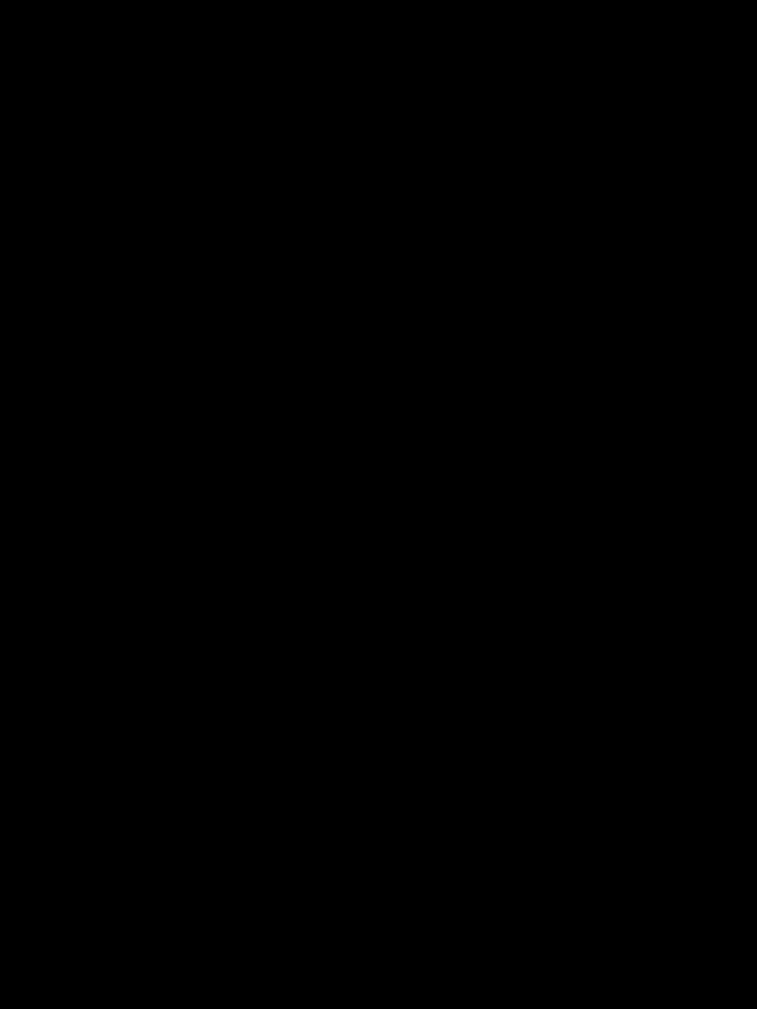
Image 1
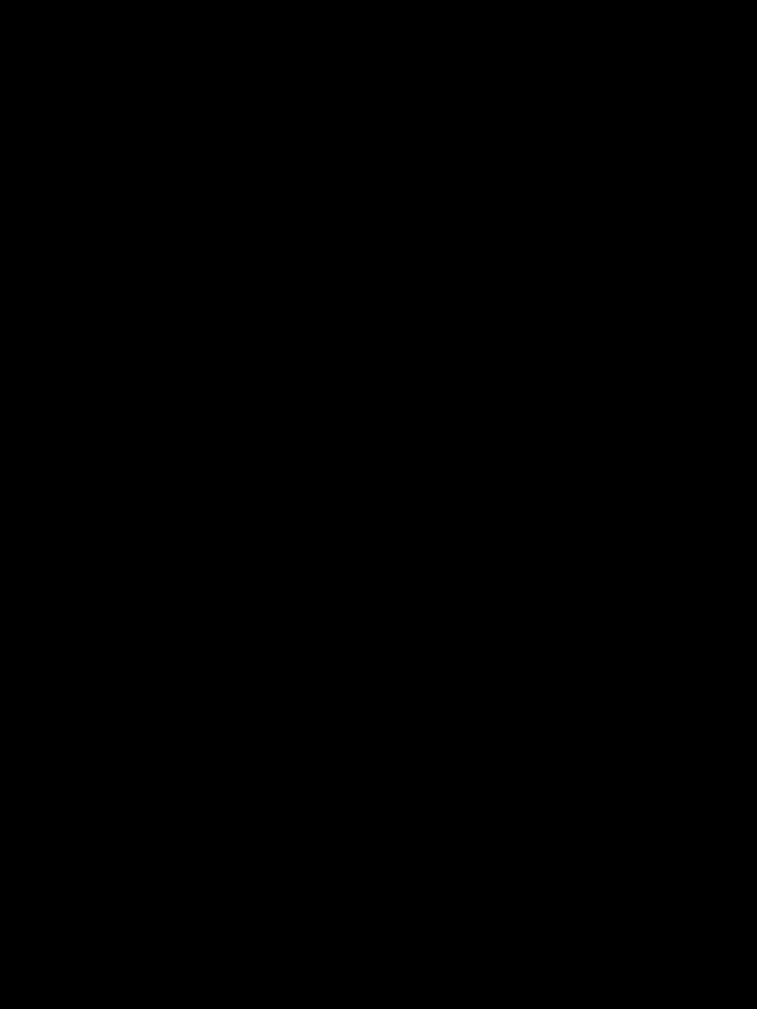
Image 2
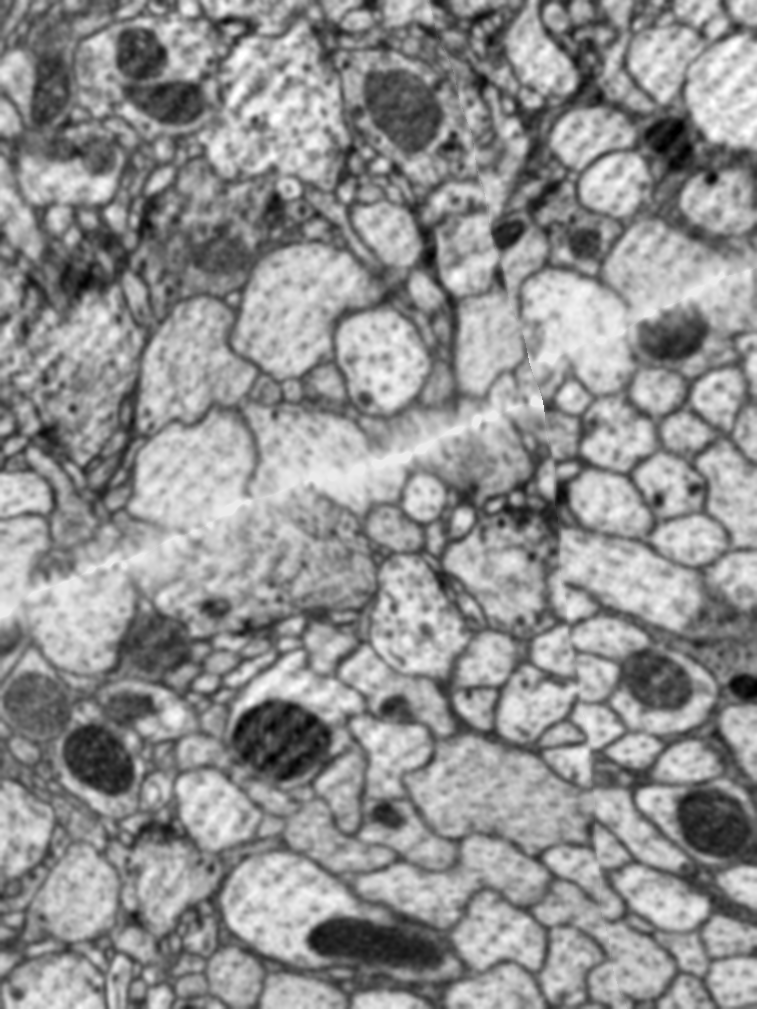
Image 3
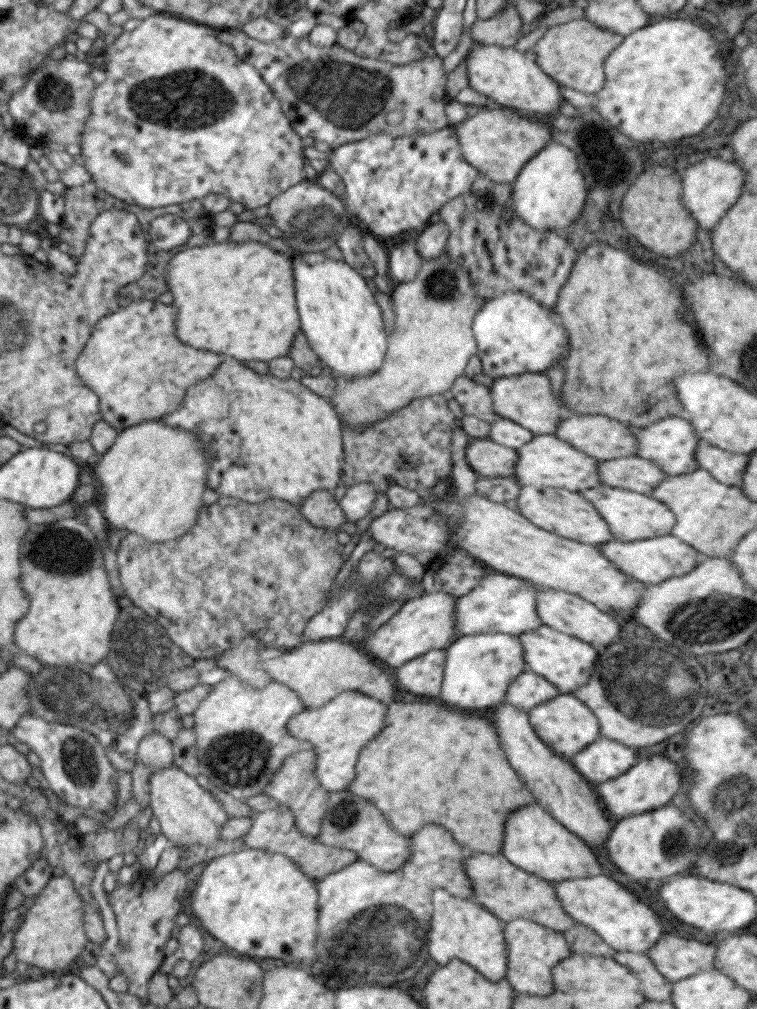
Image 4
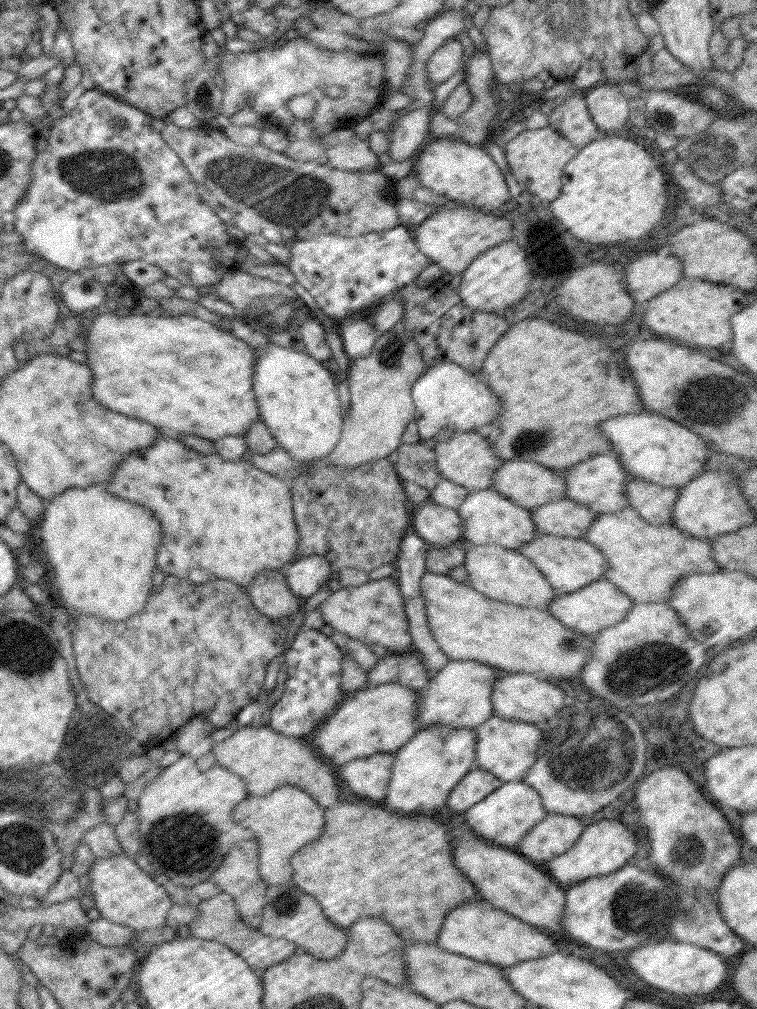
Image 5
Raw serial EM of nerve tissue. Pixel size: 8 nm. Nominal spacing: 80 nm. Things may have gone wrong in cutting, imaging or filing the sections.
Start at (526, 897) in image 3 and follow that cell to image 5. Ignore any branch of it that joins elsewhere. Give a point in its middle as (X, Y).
(309, 1005)

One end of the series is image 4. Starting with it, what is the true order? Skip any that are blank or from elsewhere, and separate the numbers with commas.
4, 5, 3

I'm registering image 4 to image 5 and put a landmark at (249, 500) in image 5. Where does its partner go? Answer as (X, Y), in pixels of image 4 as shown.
(300, 422)

